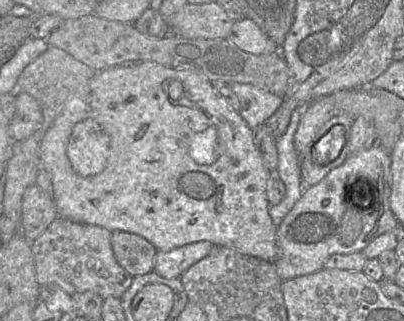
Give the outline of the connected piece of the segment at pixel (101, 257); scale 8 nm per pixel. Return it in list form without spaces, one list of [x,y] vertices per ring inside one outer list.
[[[57,217],[42,234],[30,241],[38,284],[41,286],[54,283],[71,296],[75,293],[91,291],[103,299],[108,297],[121,299],[124,292],[130,287],[133,277],[116,261],[110,236],[111,232],[101,226],[73,222]]]

